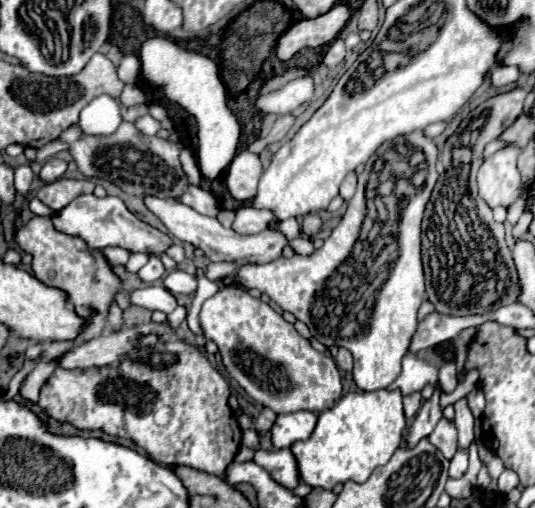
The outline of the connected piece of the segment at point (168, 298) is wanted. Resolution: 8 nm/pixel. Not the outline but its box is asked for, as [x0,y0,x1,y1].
[130,285,178,314]

